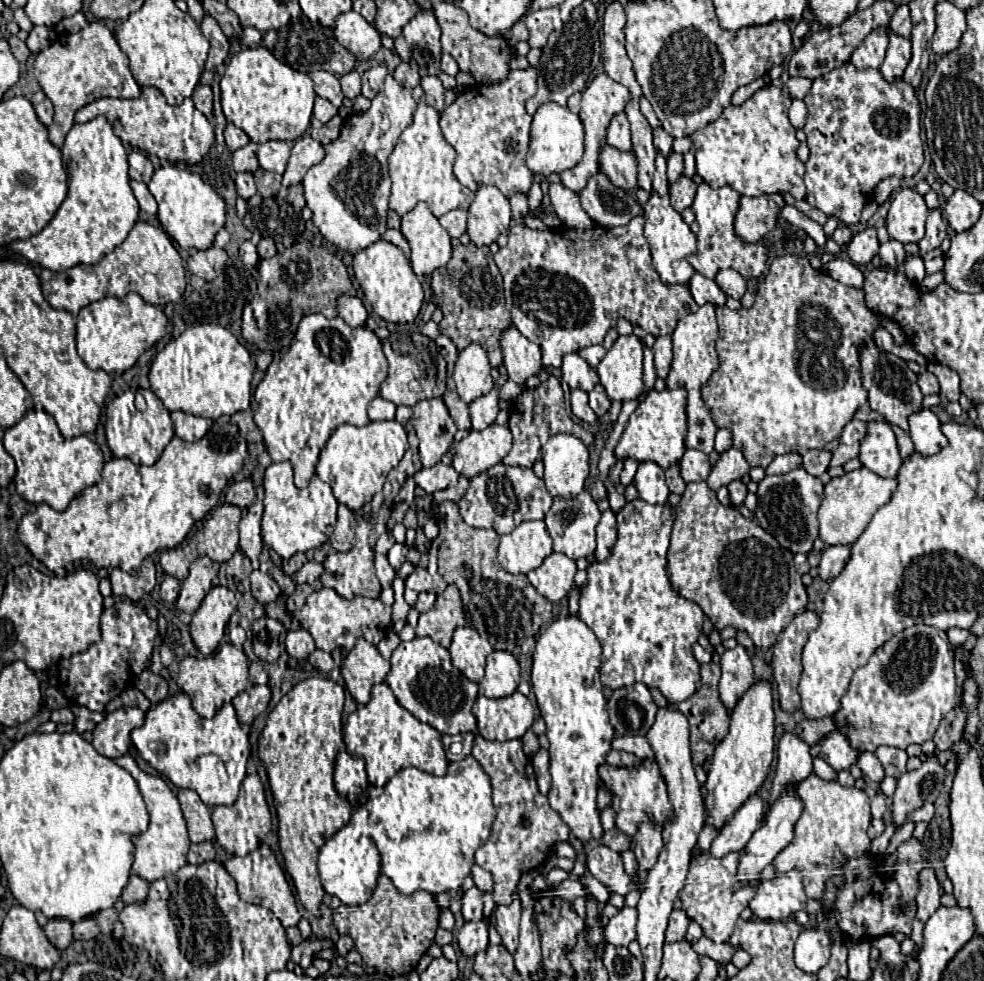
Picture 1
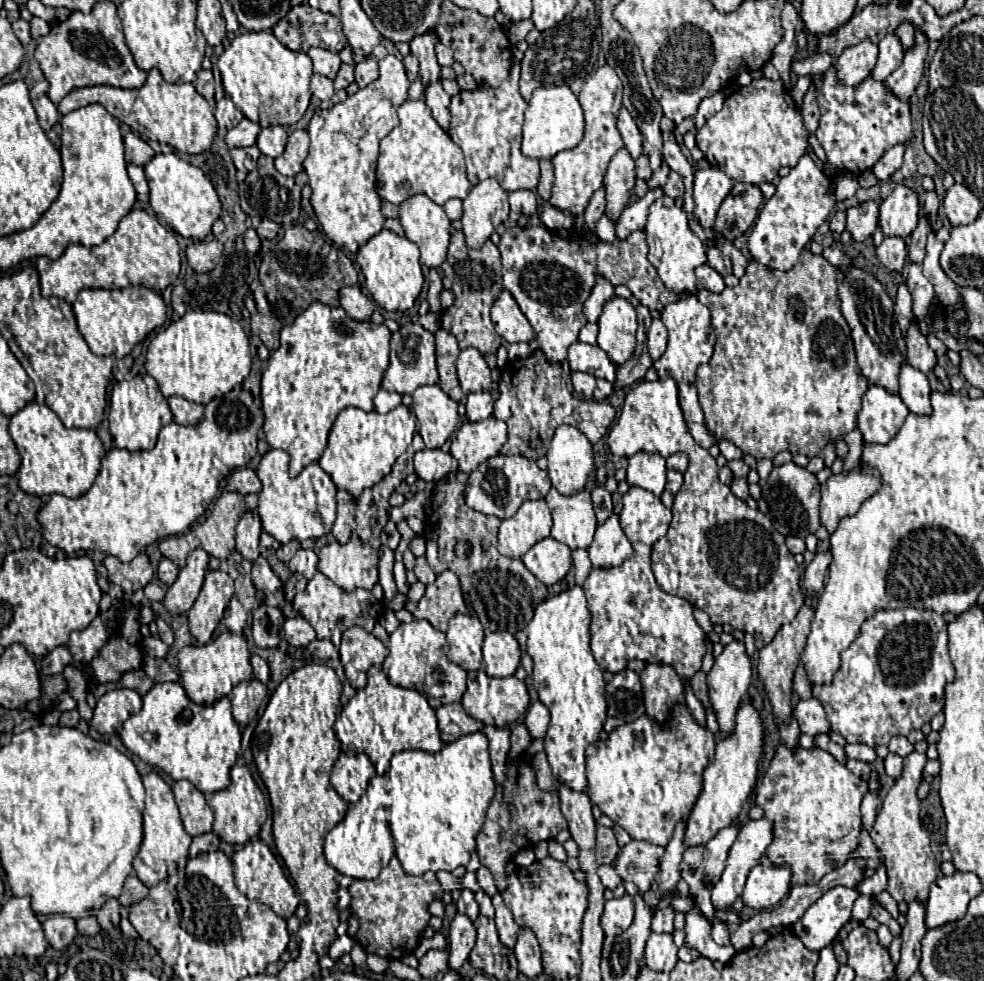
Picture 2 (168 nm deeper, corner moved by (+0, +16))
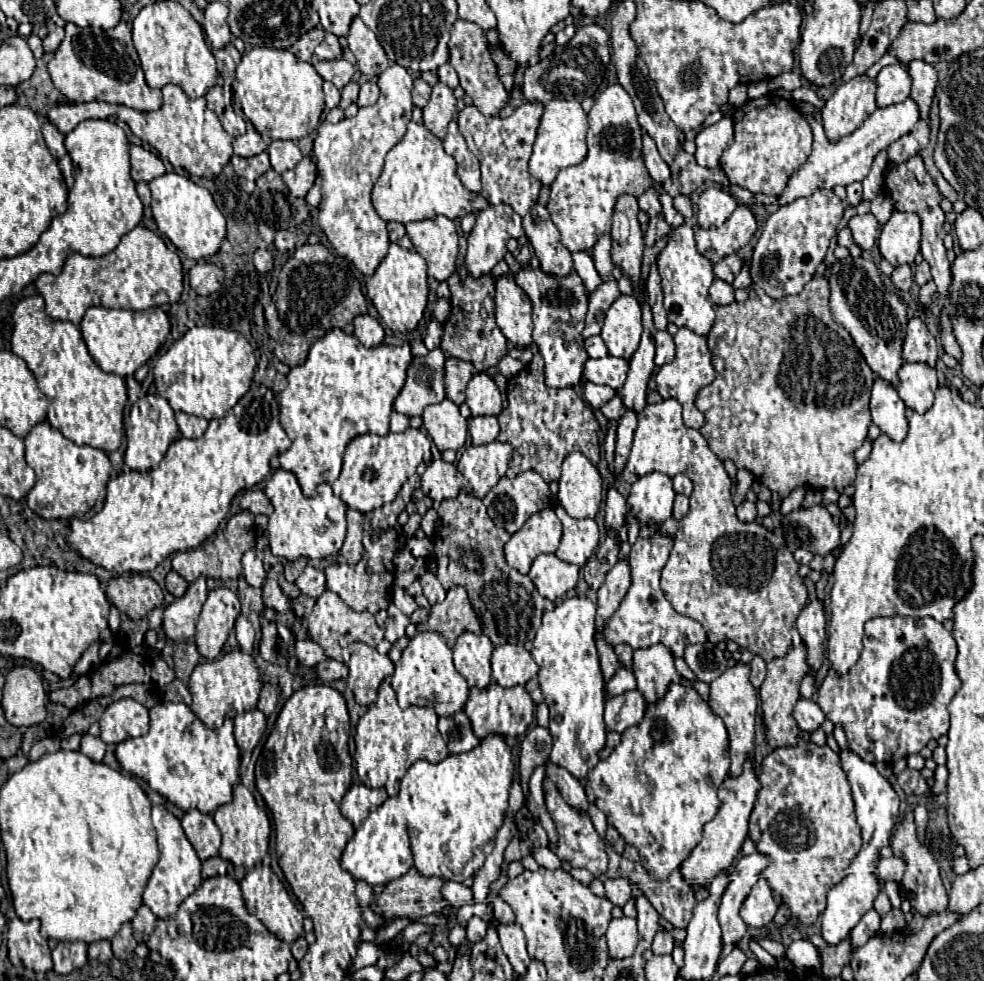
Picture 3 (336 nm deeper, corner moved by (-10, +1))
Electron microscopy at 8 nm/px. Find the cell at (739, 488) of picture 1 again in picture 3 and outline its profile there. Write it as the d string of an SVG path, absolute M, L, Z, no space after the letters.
M743 501L743 503L737 507L737 517L739 517L739 521L753 523L753 521L755 521L755 517L757 517L755 503L751 503L751 501Z

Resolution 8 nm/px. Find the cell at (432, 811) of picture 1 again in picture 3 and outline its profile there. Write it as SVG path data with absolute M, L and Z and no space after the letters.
M487 735L475 749L459 755L449 755L439 763L415 761L401 779L399 795L389 797L376 811L370 813L363 825L355 831L353 839L343 851L343 869L347 869L355 879L367 881L369 885L387 885L389 881L405 875L413 867L415 857L415 867L421 875L463 883L467 877L473 877L483 867L487 853L493 851L495 835L505 819L513 771L513 753L511 747L505 743L503 735Z

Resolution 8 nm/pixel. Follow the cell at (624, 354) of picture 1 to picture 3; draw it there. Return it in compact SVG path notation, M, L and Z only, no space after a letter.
M619 295L619 299L615 299L615 303L611 303L611 307L605 311L601 329L601 337L609 353L631 359L639 347L641 331L641 307L637 299L631 295Z

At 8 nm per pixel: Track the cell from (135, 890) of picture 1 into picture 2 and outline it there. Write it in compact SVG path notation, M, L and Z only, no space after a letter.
M133 872L133 874L129 874L127 876L127 880L125 880L125 886L123 886L123 894L119 896L119 902L125 906L125 908L129 908L131 904L135 904L135 902L139 902L141 898L145 898L147 896L147 886L137 878L137 874Z

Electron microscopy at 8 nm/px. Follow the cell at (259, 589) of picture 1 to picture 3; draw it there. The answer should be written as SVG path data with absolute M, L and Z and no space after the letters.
M273 570L267 573L265 583L263 583L263 603L265 607L275 609L277 613L287 613L289 611L289 599L283 595L278 583L278 575Z

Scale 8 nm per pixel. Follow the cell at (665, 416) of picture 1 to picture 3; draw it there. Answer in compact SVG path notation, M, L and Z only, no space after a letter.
M667 399L655 405L647 405L637 415L637 419L639 423L635 429L627 469L639 477L653 471L667 473L669 477L685 473L693 481L691 509L679 523L669 561L663 567L661 575L661 589L667 601L675 607L677 613L699 621L711 643L735 641L753 655L761 655L765 663L787 655L791 647L802 643L796 620L801 609L807 605L807 589L803 585L803 579L797 575L799 565L789 553L783 537L773 535L757 523L741 523L737 519L735 505L731 501L731 479L723 469L723 461L719 461L711 453L707 441L699 431L687 429L683 425L679 401Z

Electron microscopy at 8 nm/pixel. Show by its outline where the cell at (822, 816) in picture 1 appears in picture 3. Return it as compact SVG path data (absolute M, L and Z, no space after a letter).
M799 737L797 745L781 747L769 753L763 759L757 777L761 789L757 793L759 797L749 819L749 837L755 843L757 851L769 857L769 865L761 873L761 877L767 879L773 897L779 903L785 903L799 923L813 925L815 919L823 913L827 897L825 893L845 877L843 871L861 849L861 831L855 819L851 785L843 775L839 755L831 751L829 745L819 747L805 737Z

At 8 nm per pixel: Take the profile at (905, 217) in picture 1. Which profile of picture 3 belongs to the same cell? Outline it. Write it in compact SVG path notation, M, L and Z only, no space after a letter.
M895 211L879 237L879 251L893 267L911 265L919 253L921 219L917 213Z

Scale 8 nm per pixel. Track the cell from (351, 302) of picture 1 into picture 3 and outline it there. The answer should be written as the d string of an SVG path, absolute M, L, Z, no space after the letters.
M359 315L355 321L355 337L361 341L361 345L365 347L379 347L385 339L385 331L383 327L379 325L379 321L375 321L373 317L369 315Z

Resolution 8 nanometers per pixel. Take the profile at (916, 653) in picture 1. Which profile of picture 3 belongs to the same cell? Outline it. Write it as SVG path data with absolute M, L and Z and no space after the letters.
M875 617L865 623L863 651L859 661L847 671L847 675L837 675L829 669L817 691L817 703L835 725L843 725L849 747L869 763L893 765L911 753L919 753L929 739L939 739L949 731L947 705L961 687L955 673L957 645L953 635L935 619L915 619L915 617Z

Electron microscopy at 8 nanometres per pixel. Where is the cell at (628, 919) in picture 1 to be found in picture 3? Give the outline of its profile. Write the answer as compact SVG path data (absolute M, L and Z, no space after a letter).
M629 917L611 919L607 929L607 943L611 959L631 957L637 945L637 921Z

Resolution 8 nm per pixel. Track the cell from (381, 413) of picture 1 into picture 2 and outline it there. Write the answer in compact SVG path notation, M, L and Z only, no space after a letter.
M381 388L381 390L375 394L373 404L375 404L375 410L377 410L379 414L385 414L385 412L389 412L389 410L393 410L393 408L397 408L397 406L401 404L401 394L389 392L389 390L383 390L383 388Z

